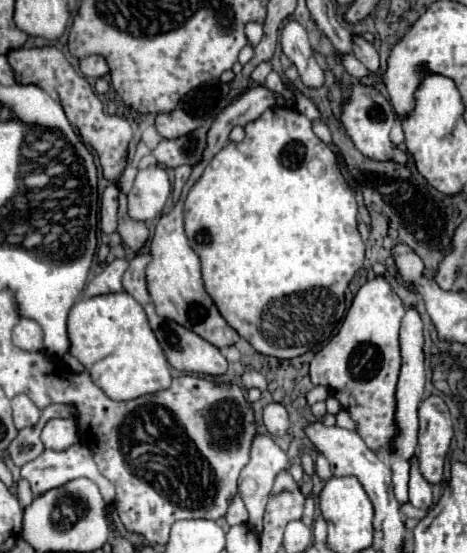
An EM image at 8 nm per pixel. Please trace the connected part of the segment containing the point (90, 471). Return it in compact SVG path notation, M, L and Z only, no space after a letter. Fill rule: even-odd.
M80 442L72 444L72 446L66 448L66 450L48 450L48 448L46 448L36 460L24 464L20 474L22 474L22 478L26 478L26 480L30 482L34 494L42 494L42 492L46 492L46 490L50 490L50 488L58 488L58 486L62 486L62 484L66 484L66 482L70 482L70 480L74 480L74 478L86 476L86 478L90 478L90 480L94 480L94 482L100 484L100 490L102 490L104 498L108 500L108 504L114 502L114 488L112 488L112 484L98 472L98 468L96 468L96 464L94 464L94 460L92 460L90 450L88 450L84 444L80 444Z

